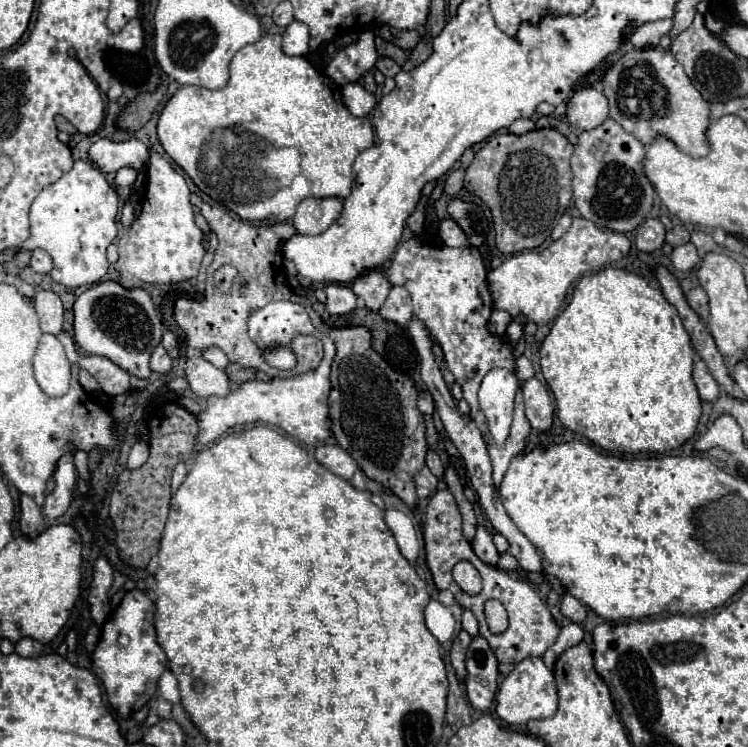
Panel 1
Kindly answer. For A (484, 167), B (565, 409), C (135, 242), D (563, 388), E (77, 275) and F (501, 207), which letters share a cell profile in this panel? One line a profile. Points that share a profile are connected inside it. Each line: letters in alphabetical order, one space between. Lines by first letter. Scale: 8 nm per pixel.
A F
B D
C
E

